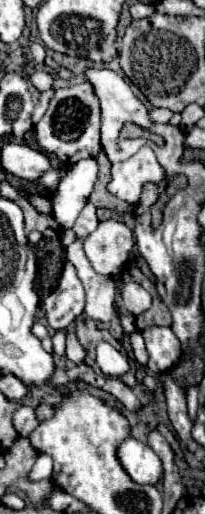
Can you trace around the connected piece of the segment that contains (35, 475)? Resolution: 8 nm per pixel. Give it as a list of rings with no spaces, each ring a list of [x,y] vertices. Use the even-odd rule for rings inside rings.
[[[40,453],[38,459],[36,459],[36,463],[34,463],[34,467],[32,467],[30,479],[32,479],[32,481],[40,481],[40,479],[44,479],[44,477],[50,477],[50,475],[52,475],[52,465],[54,465],[54,463],[52,463],[52,457]]]

